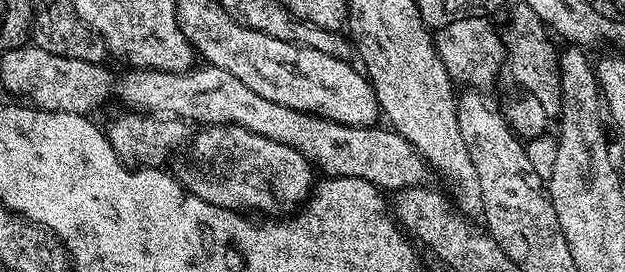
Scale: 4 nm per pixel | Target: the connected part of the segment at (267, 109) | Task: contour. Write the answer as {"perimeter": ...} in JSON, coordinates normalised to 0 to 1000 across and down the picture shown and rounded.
{"perimeter":[[[328,232],[320,246],[301,254],[296,268],[262,268],[253,254],[224,246],[206,261],[194,298],[194,371],[202,404],[230,408],[238,423],[275,423],[298,452],[310,452],[326,467],[331,460],[381,460],[390,474],[408,482],[427,511],[440,511],[440,526],[453,526],[466,540],[496,592],[509,625],[515,621],[520,651],[566,651],[592,665],[611,702],[651,702],[666,680],[686,680],[690,625],[686,607],[664,555],[664,540],[645,496],[630,489],[627,471],[586,467],[581,460],[544,460],[541,445],[509,438],[490,423],[483,404],[453,393],[453,379],[434,379],[434,364],[421,364],[421,349],[408,349],[395,305],[376,290],[370,261],[357,261],[350,246]]]}

